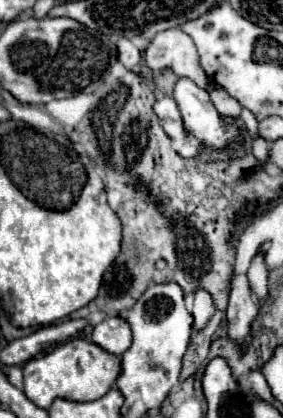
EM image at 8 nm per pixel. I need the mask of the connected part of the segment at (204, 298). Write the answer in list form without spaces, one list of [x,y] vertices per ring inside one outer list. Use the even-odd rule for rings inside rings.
[[[196,288],[194,292],[194,304],[190,308],[192,316],[194,316],[194,328],[204,328],[210,320],[210,316],[214,314],[214,304],[212,304],[212,298],[210,294],[204,290],[204,288]]]

